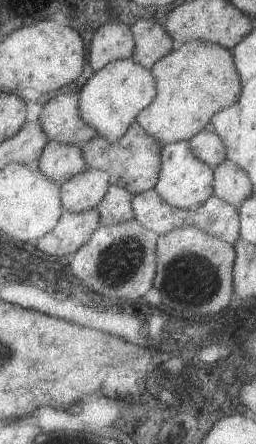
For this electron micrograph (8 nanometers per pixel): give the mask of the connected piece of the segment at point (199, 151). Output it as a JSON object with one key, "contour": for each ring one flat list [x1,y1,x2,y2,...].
{"contour":[[202,130,190,140,190,145,194,155,214,169,229,159,226,144,216,131]]}

